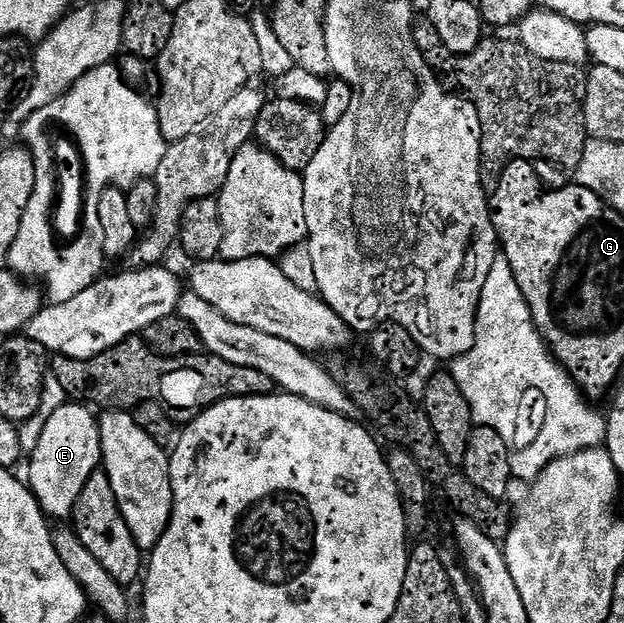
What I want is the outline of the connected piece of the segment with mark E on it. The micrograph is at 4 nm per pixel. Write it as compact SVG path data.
M67 402L62 404L44 426L44 432L40 436L33 453L28 456L30 462L30 480L28 487L38 500L39 506L47 517L66 516L69 517L74 511L74 503L80 498L80 490L88 482L88 478L93 472L99 471L102 462L102 443L98 433L99 417L93 416L86 404L82 402Z

